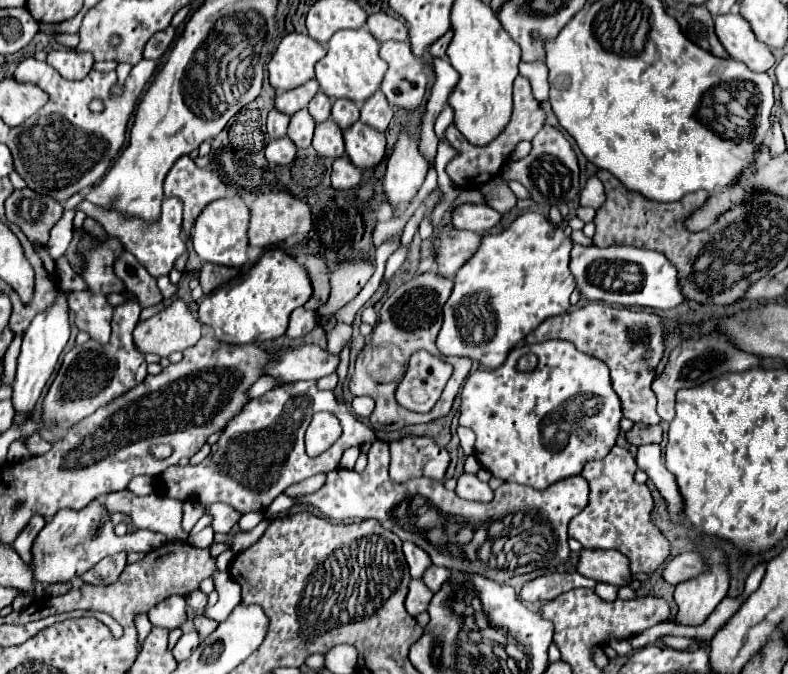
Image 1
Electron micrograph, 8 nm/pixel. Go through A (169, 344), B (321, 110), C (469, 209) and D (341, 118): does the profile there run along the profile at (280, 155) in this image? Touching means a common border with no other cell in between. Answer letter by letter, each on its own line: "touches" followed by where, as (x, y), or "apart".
A: apart
B: apart
C: apart
D: apart

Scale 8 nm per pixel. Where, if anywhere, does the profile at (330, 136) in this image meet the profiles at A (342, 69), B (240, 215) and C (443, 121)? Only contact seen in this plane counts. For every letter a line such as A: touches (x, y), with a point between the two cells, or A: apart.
A: apart
B: apart
C: apart

